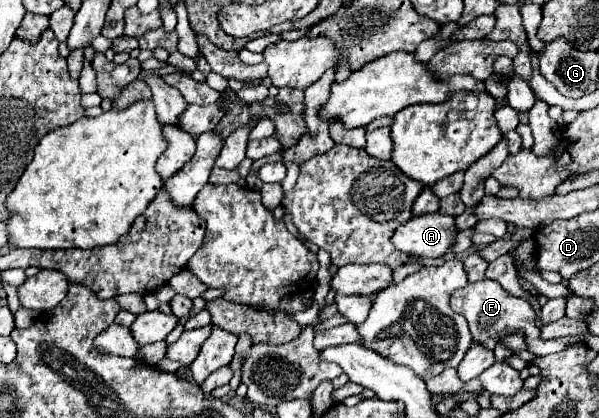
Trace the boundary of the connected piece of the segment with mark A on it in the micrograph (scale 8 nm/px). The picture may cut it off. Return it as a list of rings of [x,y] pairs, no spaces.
[[[436,212],[430,216],[414,216],[410,222],[402,224],[392,236],[392,242],[398,250],[420,258],[442,258],[452,252],[456,234],[454,216]]]

